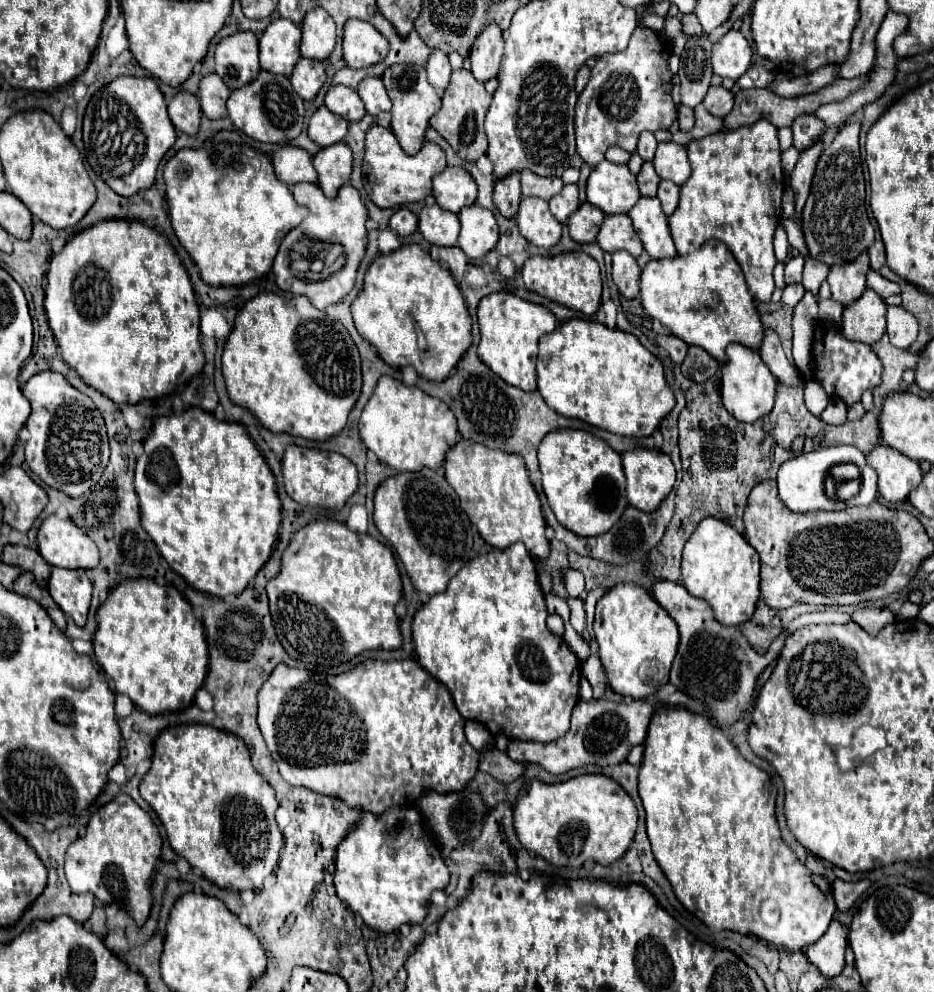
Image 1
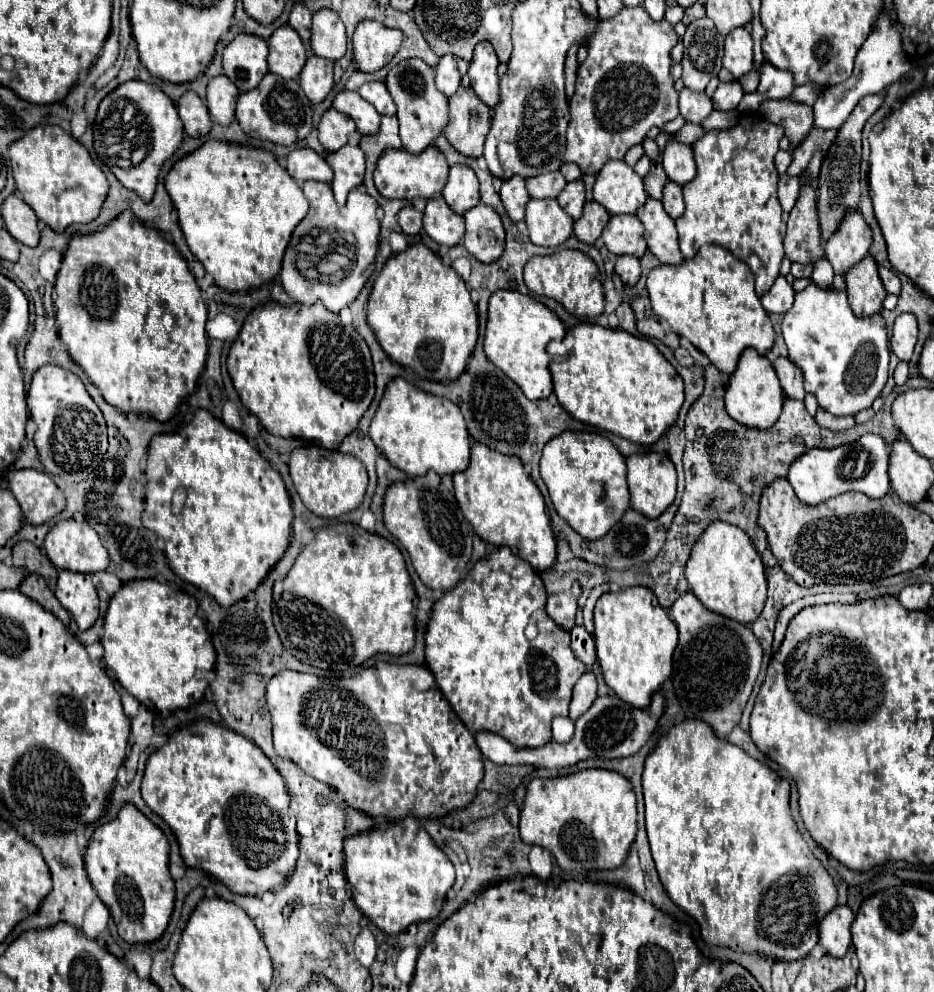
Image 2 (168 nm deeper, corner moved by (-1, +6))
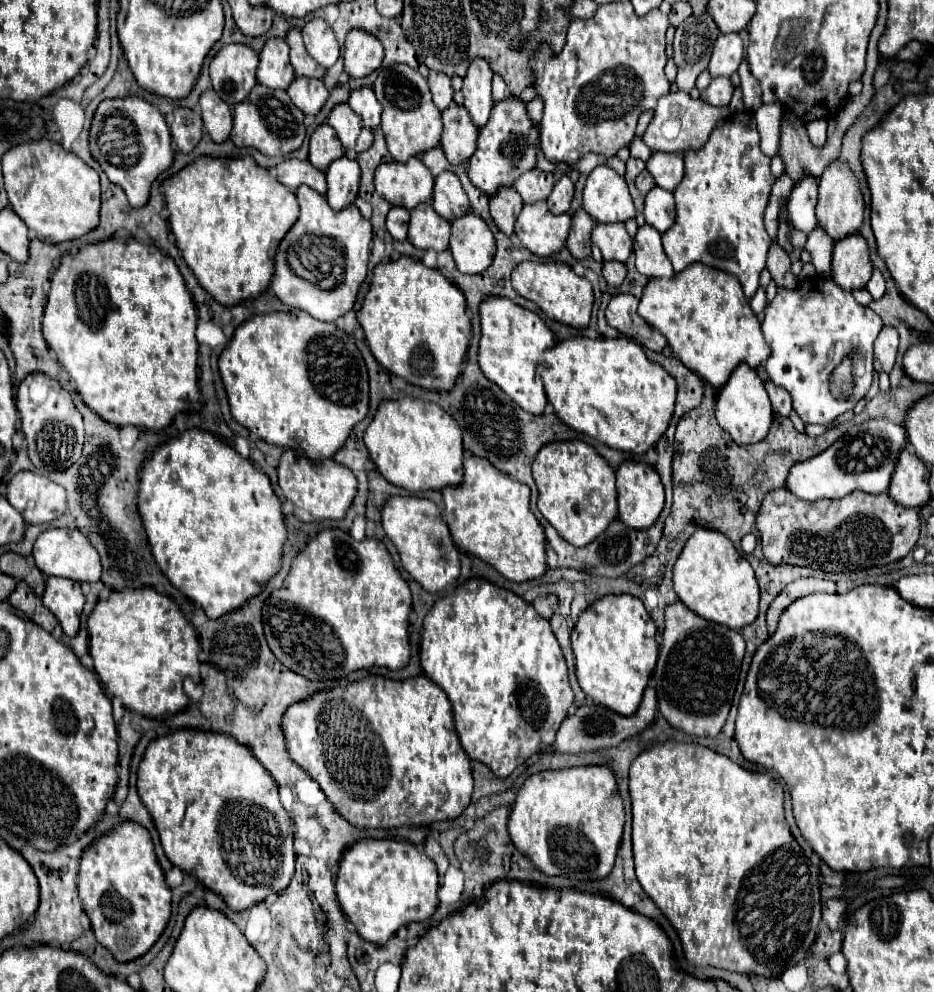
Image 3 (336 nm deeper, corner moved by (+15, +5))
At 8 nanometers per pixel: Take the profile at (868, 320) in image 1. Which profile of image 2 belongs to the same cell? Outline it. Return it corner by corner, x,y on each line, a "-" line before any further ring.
866,256
846,274
846,290
850,308
858,318
868,318
882,312
882,304
888,292
882,286
872,256

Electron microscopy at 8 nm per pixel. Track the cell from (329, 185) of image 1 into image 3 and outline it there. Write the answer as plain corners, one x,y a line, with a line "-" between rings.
348,157
336,159
336,163
332,163
326,169
326,179
328,179
326,201
334,211
342,211
344,207
354,203
360,187
360,167
354,159
352,161

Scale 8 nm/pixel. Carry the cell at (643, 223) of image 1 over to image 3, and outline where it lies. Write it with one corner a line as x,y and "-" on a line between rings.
644,225
636,233
634,241
634,255
636,255
636,269
646,277
674,277
674,269
670,259
662,247
662,235

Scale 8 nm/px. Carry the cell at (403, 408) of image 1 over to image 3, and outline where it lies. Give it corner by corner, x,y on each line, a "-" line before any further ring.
404,397
402,401
388,401
380,405
376,417
364,433
370,459
386,481
416,491
458,487
464,481
464,447
462,433
456,421
436,403

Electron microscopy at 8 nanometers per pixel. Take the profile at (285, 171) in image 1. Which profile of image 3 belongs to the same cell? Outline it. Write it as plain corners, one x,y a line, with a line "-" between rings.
284,159
276,167
276,177
282,185
286,185
290,191
296,191
300,185
308,185
320,195
326,195
326,175
312,167
310,161
298,161
298,159

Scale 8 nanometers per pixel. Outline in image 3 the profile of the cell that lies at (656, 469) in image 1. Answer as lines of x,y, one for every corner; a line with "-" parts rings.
626,461
616,469
616,489
618,489
618,519
622,519
632,529
648,529
656,523
664,507
664,485
654,467
638,461

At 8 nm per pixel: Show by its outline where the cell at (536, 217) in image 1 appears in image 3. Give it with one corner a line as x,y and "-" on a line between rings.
538,201
524,205
516,221
516,235
534,255
550,257
564,249
570,223
570,215
552,215
546,201

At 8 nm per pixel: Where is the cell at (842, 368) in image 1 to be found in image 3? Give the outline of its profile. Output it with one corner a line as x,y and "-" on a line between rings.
822,277
804,279
796,289
780,289
776,293
774,301
766,307
762,321
762,333
772,349
772,355
766,361
766,371
778,387
790,393
792,407
804,425
830,423
838,415
852,411
854,405
868,393
874,375
872,347
882,327
882,319
872,309
856,303
852,293

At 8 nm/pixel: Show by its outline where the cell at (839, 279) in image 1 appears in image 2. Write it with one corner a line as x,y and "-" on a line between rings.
860,210
848,214
848,220
840,224
834,236
826,242
824,252
836,274
846,274
848,268
854,268
860,260
868,256
872,244
872,232
864,222

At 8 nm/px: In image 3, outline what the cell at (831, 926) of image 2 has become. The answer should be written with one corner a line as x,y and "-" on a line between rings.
828,899
822,909
822,921
830,929
838,929
842,925
842,915
844,915
846,903
842,899

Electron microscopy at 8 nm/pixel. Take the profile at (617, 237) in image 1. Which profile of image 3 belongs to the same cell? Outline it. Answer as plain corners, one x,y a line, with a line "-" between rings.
598,223
594,227
594,231
592,231
592,241
602,251
602,259
604,261
626,263
626,259
632,253
630,235
628,235
624,225
612,225
612,223
604,225
604,223

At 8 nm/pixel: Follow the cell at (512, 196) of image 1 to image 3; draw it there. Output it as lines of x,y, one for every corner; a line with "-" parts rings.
504,189
504,193
498,193
496,197
490,199
490,213
494,223
502,233
508,237
514,233
514,223
516,217
520,215
524,207
522,197
516,193
516,189

